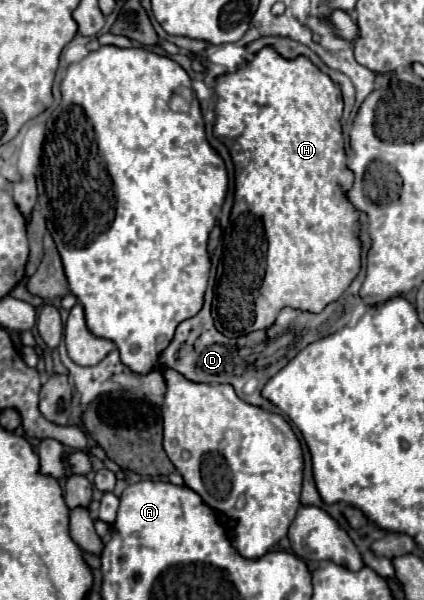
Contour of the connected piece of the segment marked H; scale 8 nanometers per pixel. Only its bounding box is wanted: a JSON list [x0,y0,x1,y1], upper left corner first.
[212,46,360,336]

